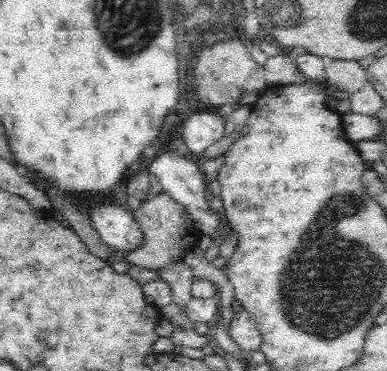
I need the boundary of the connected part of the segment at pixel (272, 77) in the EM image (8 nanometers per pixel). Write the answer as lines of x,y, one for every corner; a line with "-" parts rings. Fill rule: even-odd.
282,52
268,57
264,64
264,73
267,85
270,87
311,81
299,71
293,56
287,56

